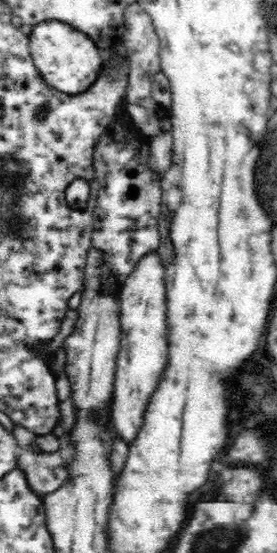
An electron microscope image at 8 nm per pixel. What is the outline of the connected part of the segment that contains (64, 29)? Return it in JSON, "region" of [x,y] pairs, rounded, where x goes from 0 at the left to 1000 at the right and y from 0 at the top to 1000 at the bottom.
{"region":[[[152,38],[144,45],[119,47],[101,69],[123,118],[155,145],[213,166],[249,172],[303,168],[339,154],[372,125],[368,90],[325,65],[256,45],[220,38]]]}

